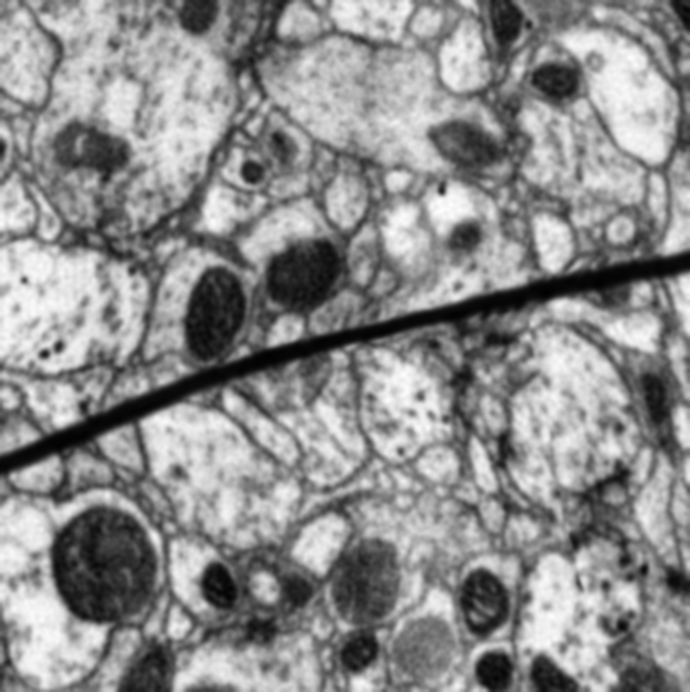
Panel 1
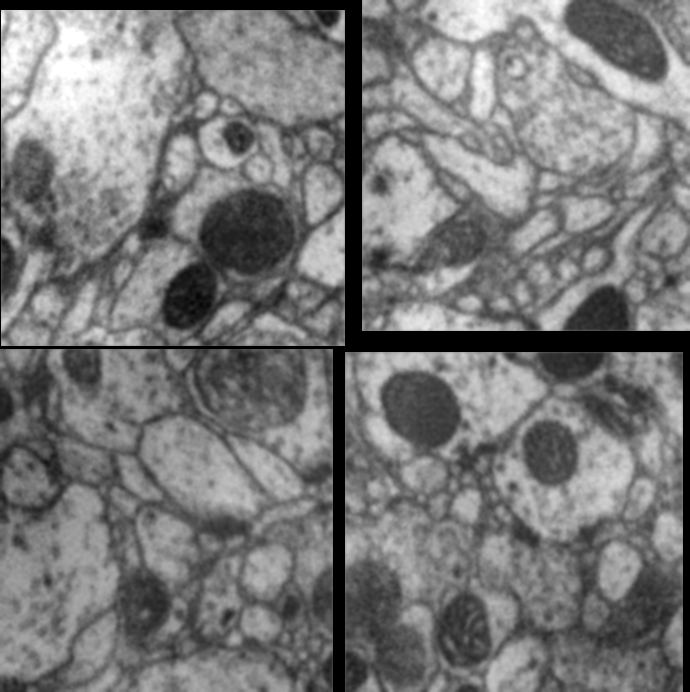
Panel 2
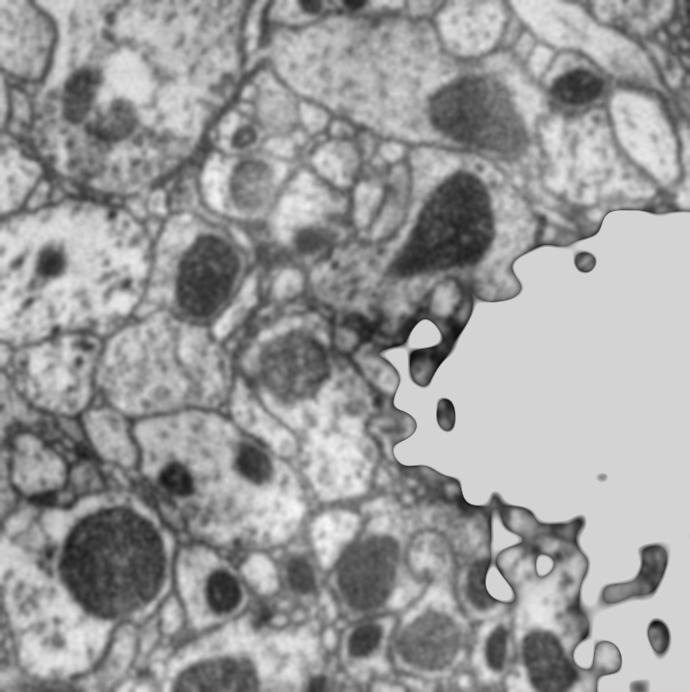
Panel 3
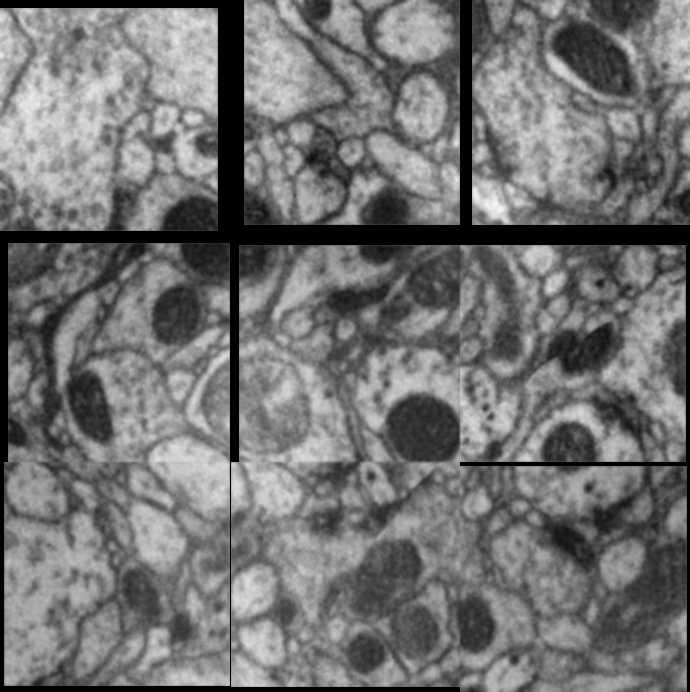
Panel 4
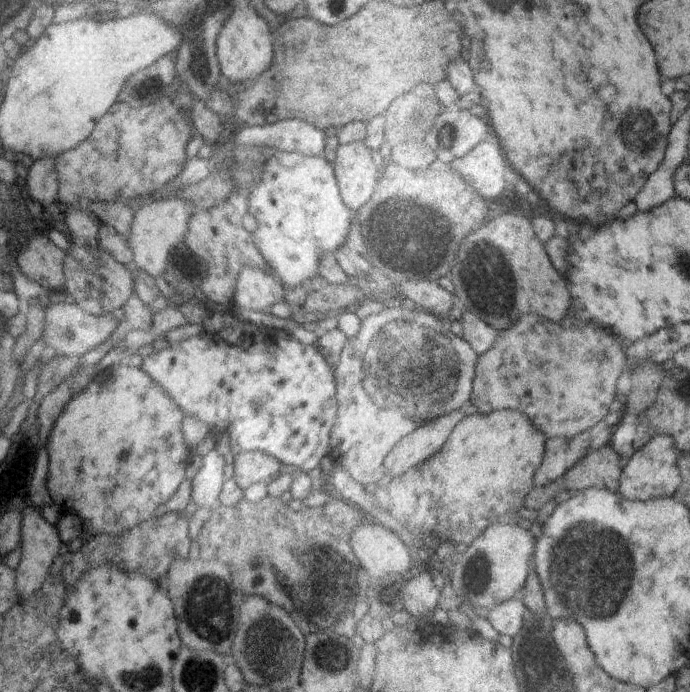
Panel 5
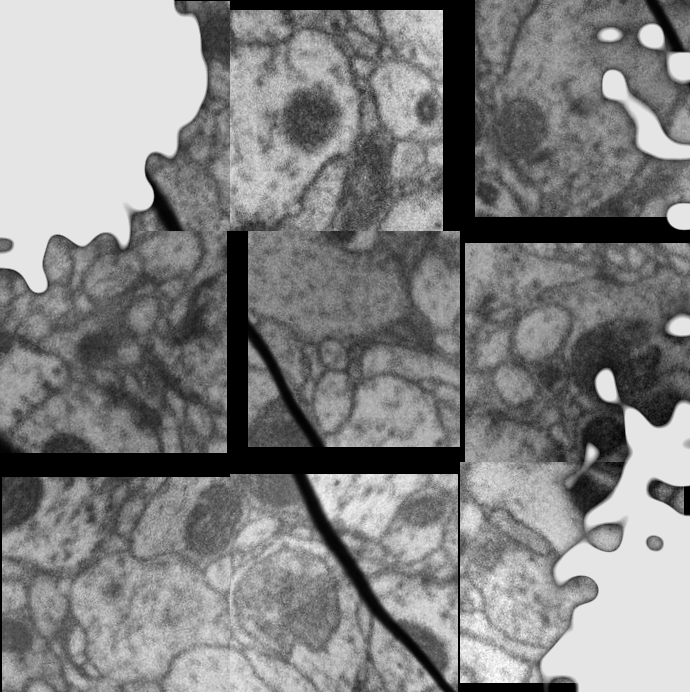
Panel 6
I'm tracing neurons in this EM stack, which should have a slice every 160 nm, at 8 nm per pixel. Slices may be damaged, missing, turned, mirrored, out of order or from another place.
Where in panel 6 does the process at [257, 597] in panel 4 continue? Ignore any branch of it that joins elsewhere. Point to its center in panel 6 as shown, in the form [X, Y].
[540, 333]

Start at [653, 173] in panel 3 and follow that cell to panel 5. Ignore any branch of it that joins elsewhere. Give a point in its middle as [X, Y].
[57, 87]

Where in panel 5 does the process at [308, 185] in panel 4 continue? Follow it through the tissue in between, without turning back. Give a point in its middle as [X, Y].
[356, 176]

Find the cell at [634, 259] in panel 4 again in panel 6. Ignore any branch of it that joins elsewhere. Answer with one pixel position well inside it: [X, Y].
[174, 254]

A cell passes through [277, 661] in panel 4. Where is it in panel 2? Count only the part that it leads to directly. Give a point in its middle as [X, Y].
[260, 623]

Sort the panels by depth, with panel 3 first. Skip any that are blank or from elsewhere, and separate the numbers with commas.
3, 1, 5, 6, 2, 4

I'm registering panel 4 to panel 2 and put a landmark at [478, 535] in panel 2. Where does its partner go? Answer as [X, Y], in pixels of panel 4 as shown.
[494, 521]

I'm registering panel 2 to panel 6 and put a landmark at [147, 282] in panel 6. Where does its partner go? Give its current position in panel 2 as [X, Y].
[638, 268]

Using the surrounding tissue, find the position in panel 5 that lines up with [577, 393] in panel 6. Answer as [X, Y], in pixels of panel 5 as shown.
[358, 619]

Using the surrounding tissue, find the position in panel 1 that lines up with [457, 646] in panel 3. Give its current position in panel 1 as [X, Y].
[457, 650]

